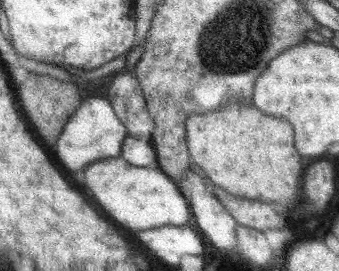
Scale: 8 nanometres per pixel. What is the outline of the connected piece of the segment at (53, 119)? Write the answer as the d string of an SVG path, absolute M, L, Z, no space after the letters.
M33 72L28 73L26 79L22 81L19 98L22 102L22 109L26 112L26 117L34 124L38 135L42 139L46 139L50 145L57 142L66 123L82 103L80 89L74 83L66 83L66 81Z

